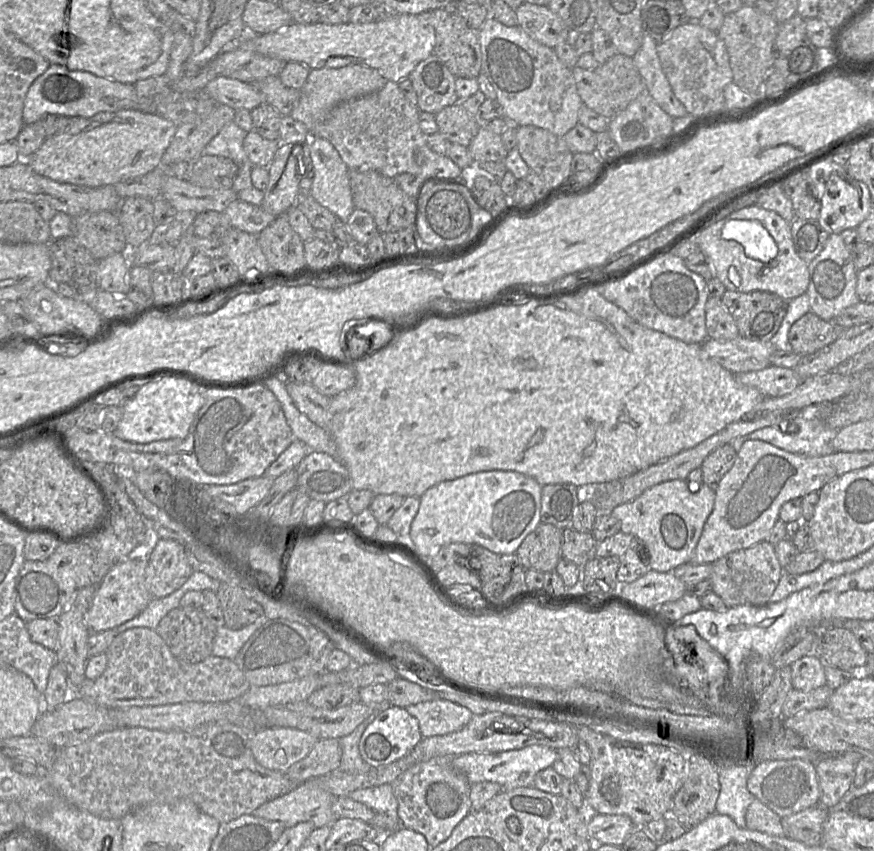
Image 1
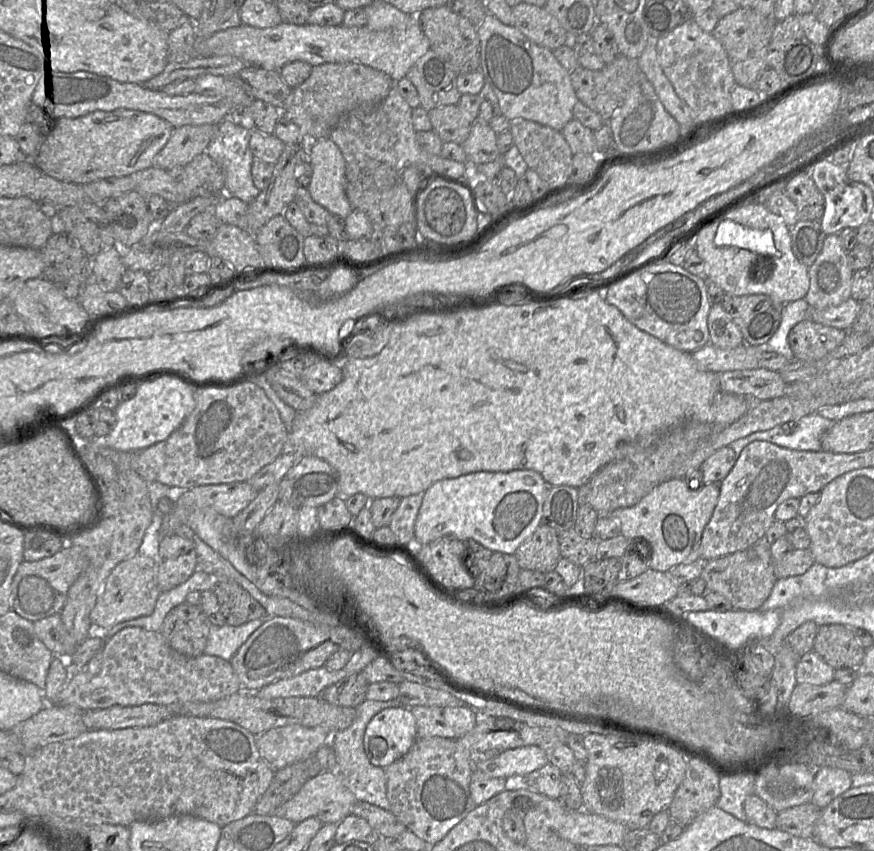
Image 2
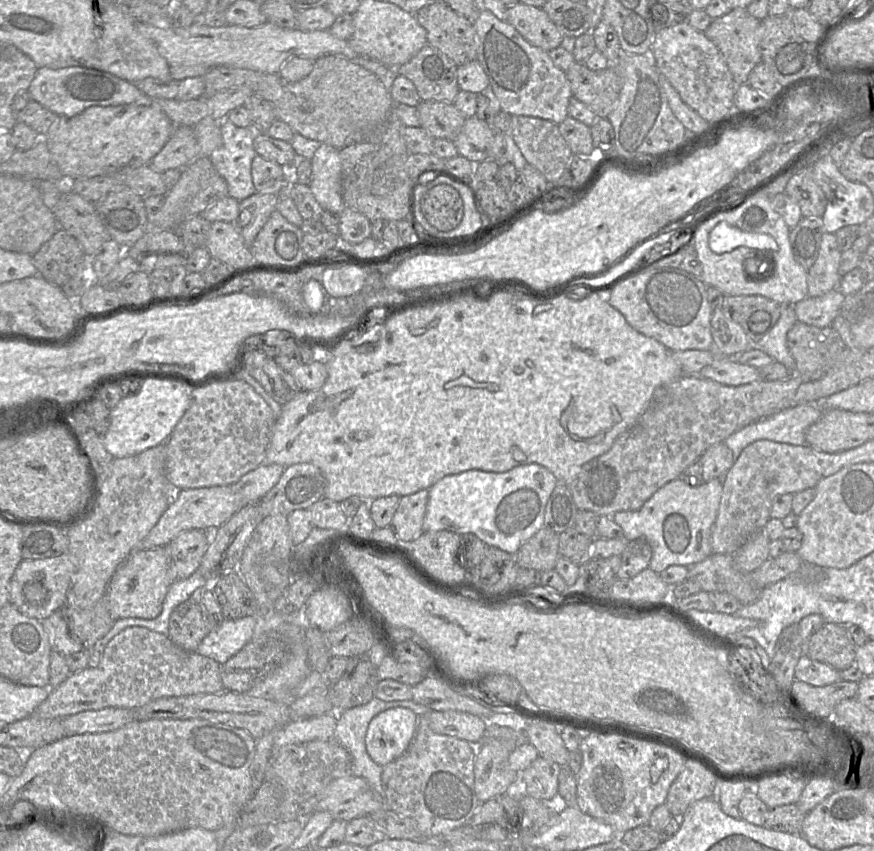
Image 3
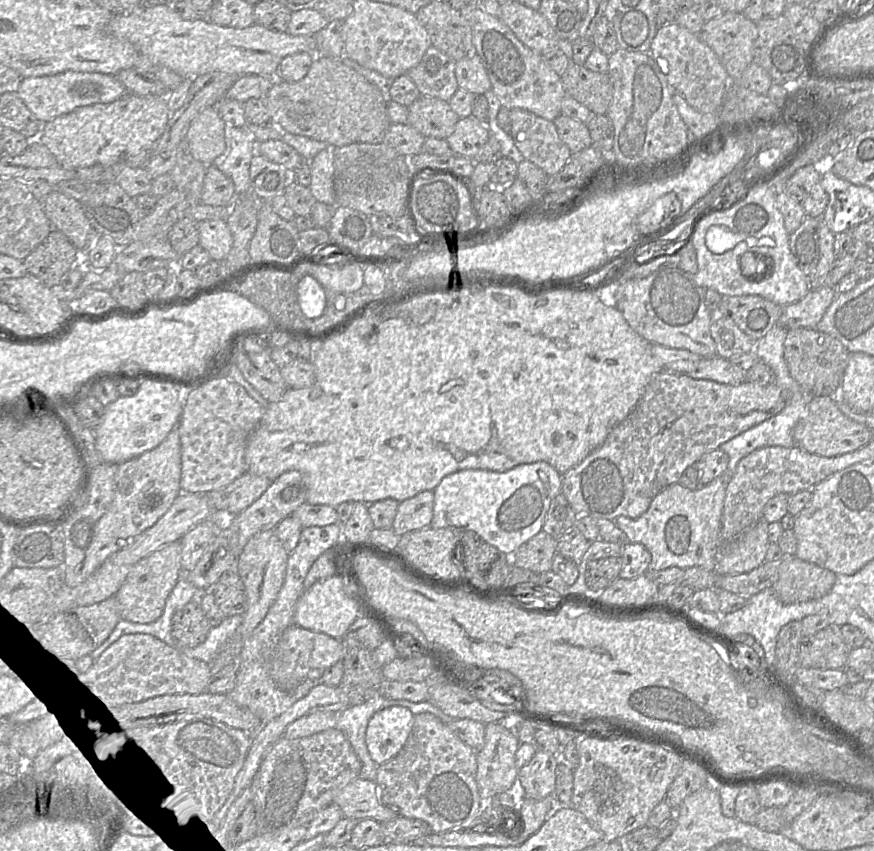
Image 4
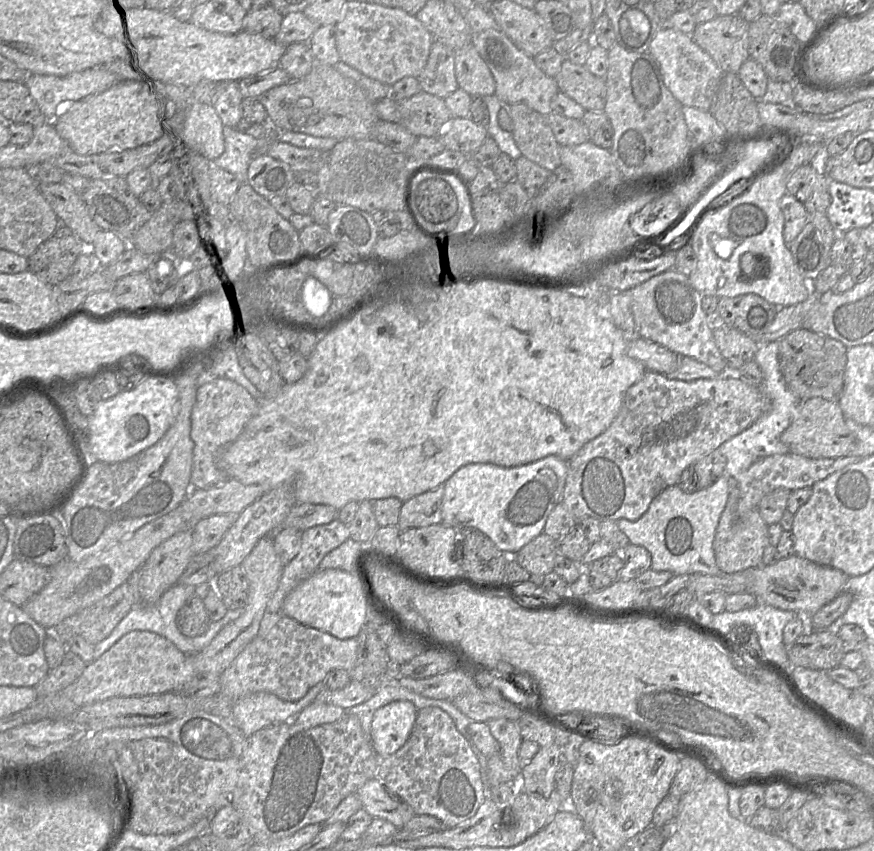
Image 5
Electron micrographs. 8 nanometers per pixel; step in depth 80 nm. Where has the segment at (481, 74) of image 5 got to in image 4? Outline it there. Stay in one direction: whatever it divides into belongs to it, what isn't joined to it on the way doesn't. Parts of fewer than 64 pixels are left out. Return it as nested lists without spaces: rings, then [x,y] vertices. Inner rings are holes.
[[[476,53],[456,62],[455,75],[458,88],[475,95],[484,94],[491,89],[487,71]]]

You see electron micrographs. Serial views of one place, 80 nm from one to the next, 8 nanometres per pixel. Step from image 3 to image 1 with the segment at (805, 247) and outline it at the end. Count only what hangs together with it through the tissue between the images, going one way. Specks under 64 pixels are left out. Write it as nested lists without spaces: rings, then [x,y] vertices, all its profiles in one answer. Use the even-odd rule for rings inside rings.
[[[794,219],[790,232],[797,255],[807,264],[823,250],[829,237],[817,220]]]

